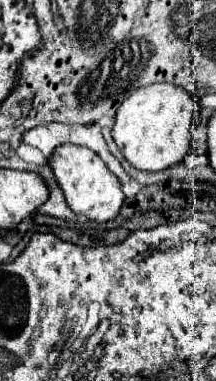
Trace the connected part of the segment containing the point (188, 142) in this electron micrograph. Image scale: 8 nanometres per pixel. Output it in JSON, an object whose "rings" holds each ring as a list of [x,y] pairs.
{"rings":[[[154,83],[136,89],[118,109],[112,137],[124,157],[142,171],[162,171],[180,163],[192,147],[192,129],[198,125],[198,99],[184,87],[172,83]]]}

